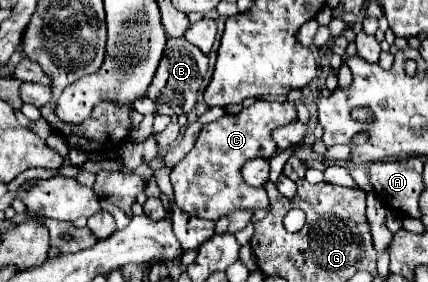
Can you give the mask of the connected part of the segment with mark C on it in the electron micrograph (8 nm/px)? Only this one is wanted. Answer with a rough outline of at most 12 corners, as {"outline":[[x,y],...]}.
{"outline":[[295,102],[205,124],[171,170],[177,206],[219,220],[269,206],[241,168],[273,158]]}

